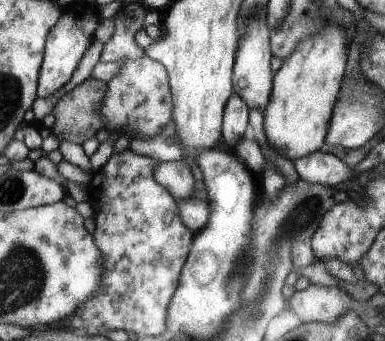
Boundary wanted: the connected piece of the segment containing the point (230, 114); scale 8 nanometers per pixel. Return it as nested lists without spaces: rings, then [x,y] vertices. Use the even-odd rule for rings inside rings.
[[[233,94],[225,106],[224,147],[234,148],[235,144],[244,137],[249,124],[249,106],[238,96]]]

